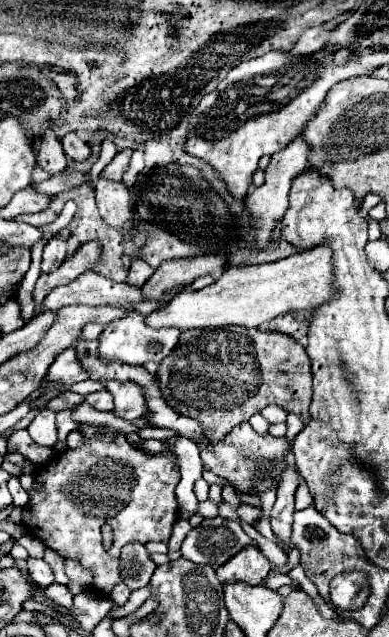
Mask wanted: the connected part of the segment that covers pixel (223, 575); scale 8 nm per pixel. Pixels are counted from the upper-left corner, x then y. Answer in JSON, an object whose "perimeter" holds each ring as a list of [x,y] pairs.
{"perimeter":[[[245,547],[233,559],[217,569],[217,579],[221,583],[241,581],[247,585],[259,585],[263,577],[271,571],[269,559],[255,547]]]}

